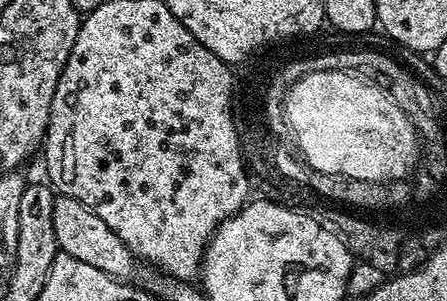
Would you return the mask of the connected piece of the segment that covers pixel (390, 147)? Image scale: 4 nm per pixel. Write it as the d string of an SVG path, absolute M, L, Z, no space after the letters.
M317 71L296 82L287 95L286 126L303 153L303 160L331 176L366 182L402 181L410 178L420 163L421 138L399 104L378 85L352 72Z

